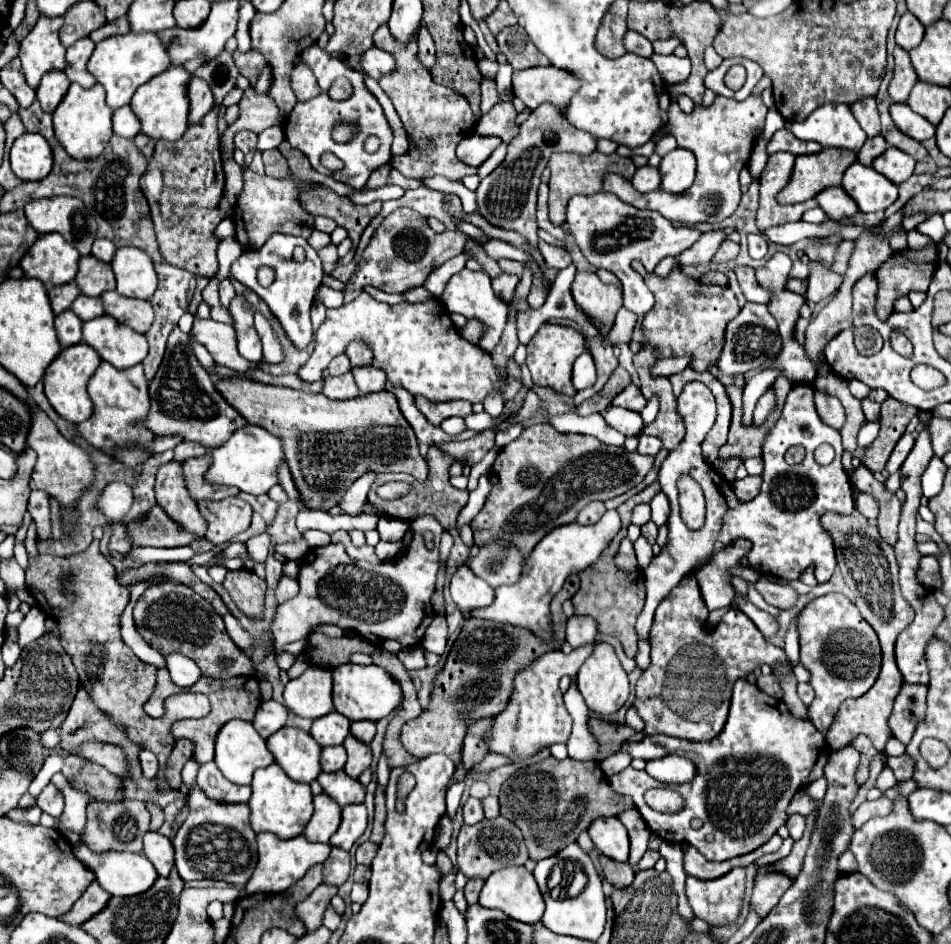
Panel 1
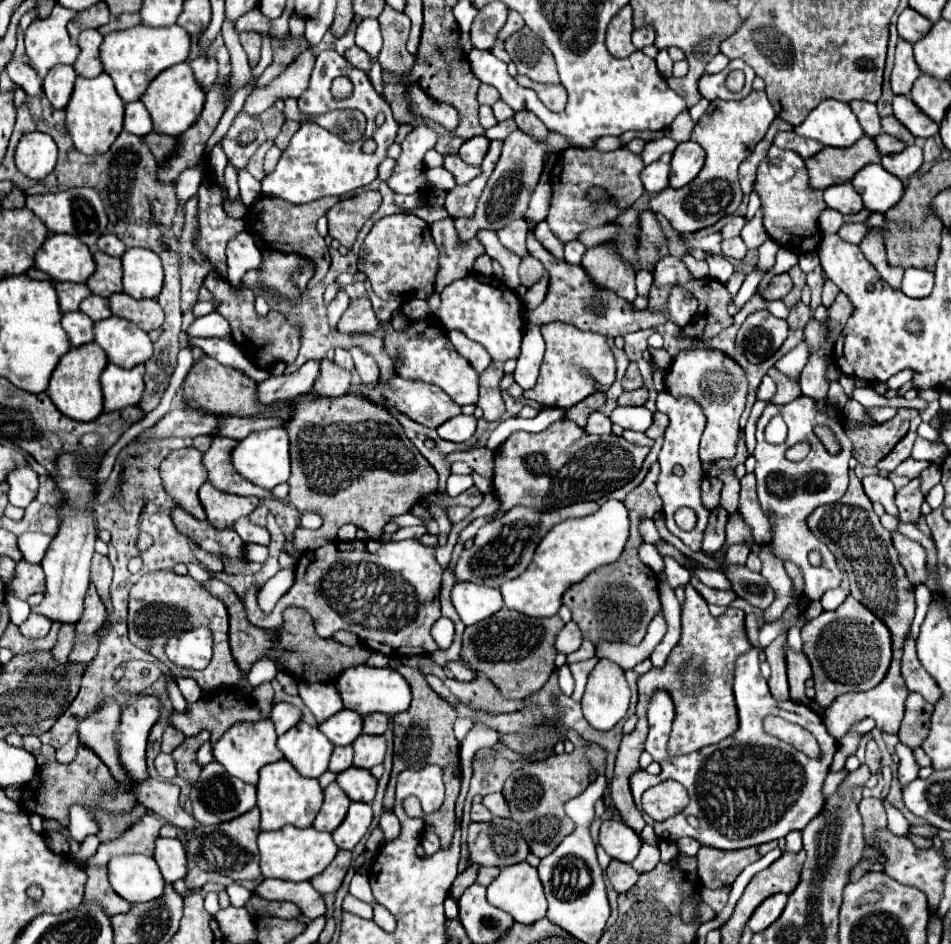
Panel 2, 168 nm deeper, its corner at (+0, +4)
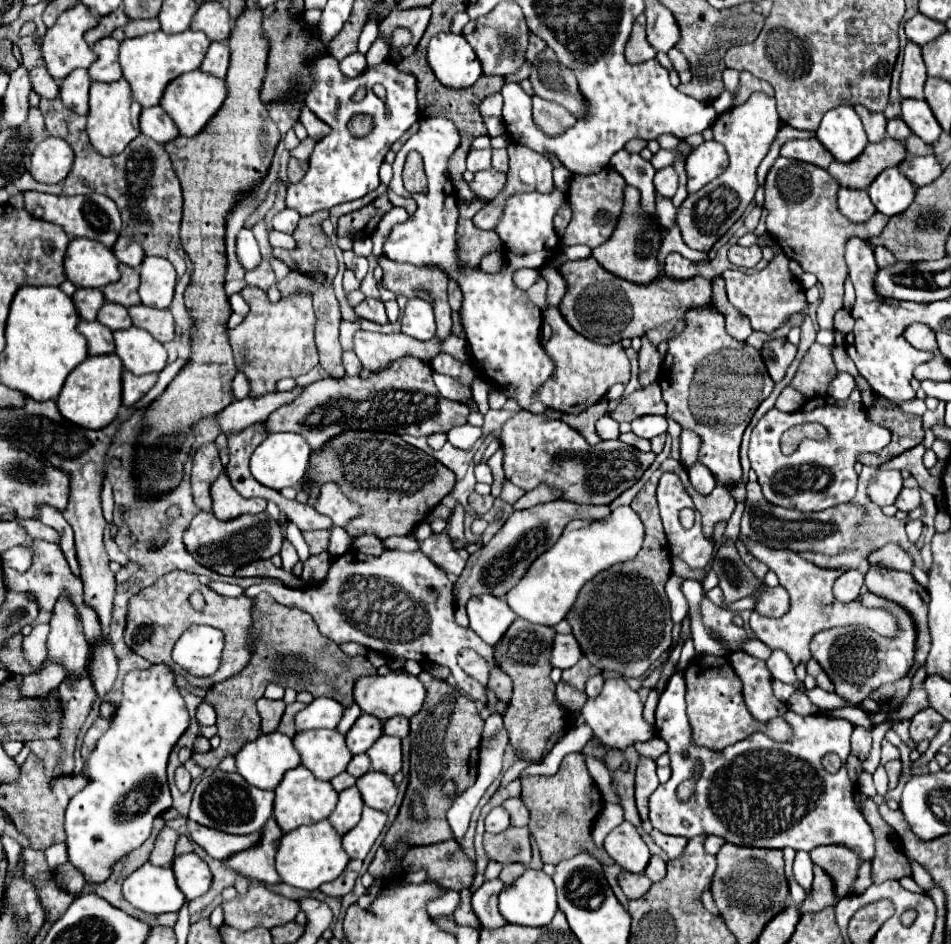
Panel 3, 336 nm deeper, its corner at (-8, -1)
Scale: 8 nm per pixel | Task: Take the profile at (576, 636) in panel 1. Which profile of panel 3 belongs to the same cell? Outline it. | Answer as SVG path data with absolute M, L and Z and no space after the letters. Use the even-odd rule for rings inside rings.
M557 634L553 640L553 648L551 648L551 666L565 670L565 668L575 666L579 658L581 658L581 648L575 636Z

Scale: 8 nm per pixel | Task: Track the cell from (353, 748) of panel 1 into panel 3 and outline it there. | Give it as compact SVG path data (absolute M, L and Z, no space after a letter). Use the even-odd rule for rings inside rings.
M381 736L369 750L371 770L393 776L401 770L401 740L395 736Z

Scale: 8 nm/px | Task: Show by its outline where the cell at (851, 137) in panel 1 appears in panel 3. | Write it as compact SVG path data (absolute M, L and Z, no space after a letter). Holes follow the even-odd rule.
M839 106L829 110L815 136L833 154L837 162L853 162L867 146L867 136L857 112L851 106Z

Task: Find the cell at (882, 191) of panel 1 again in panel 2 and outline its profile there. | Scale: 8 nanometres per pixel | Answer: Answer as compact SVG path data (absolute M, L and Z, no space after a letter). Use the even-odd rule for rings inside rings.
M869 163L855 173L851 185L863 199L863 207L869 211L885 213L903 195L903 183L887 173L879 163Z

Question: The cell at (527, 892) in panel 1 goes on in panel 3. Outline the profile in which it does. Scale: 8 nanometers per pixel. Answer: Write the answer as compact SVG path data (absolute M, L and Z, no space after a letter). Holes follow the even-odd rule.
M531 870L505 886L499 894L499 912L511 924L545 926L557 912L555 884L543 870Z

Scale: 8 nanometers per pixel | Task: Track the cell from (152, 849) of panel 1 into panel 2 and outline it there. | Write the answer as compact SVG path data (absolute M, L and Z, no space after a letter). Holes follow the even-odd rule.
M155 839L155 853L153 859L157 861L161 875L167 883L175 883L177 879L185 879L187 875L187 857L179 839Z

